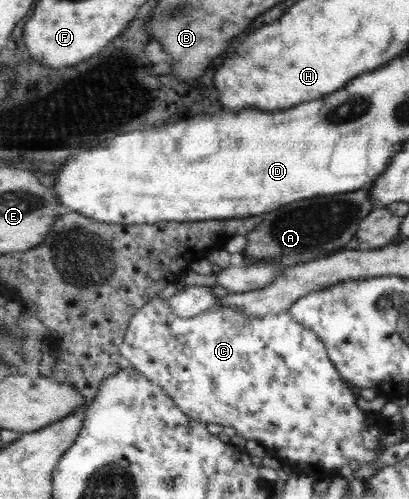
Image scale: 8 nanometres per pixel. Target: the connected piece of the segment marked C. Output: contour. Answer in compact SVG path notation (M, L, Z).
M155 296L129 322L129 327L120 348L120 355L128 359L131 367L137 369L143 377L157 384L162 389L162 392L169 396L170 400L174 401L178 409L186 413L190 419L205 425L216 423L216 425L222 425L223 427L233 427L240 437L262 443L263 447L273 456L286 459L286 463L291 462L291 467L298 467L300 471L304 471L304 475L308 475L314 480L318 479L320 481L320 479L326 477L331 479L338 477L342 465L348 465L350 461L356 461L359 465L372 465L380 457L380 453L384 449L380 444L380 435L391 431L389 418L381 416L377 412L367 412L358 408L356 404L359 398L357 390L341 378L336 366L326 354L324 342L318 338L316 332L295 321L288 310L282 311L277 315L266 315L260 318L249 317L232 307L220 307L218 305L218 307L212 307L210 310L204 311L195 317L180 318L170 310L168 299L160 299Z

